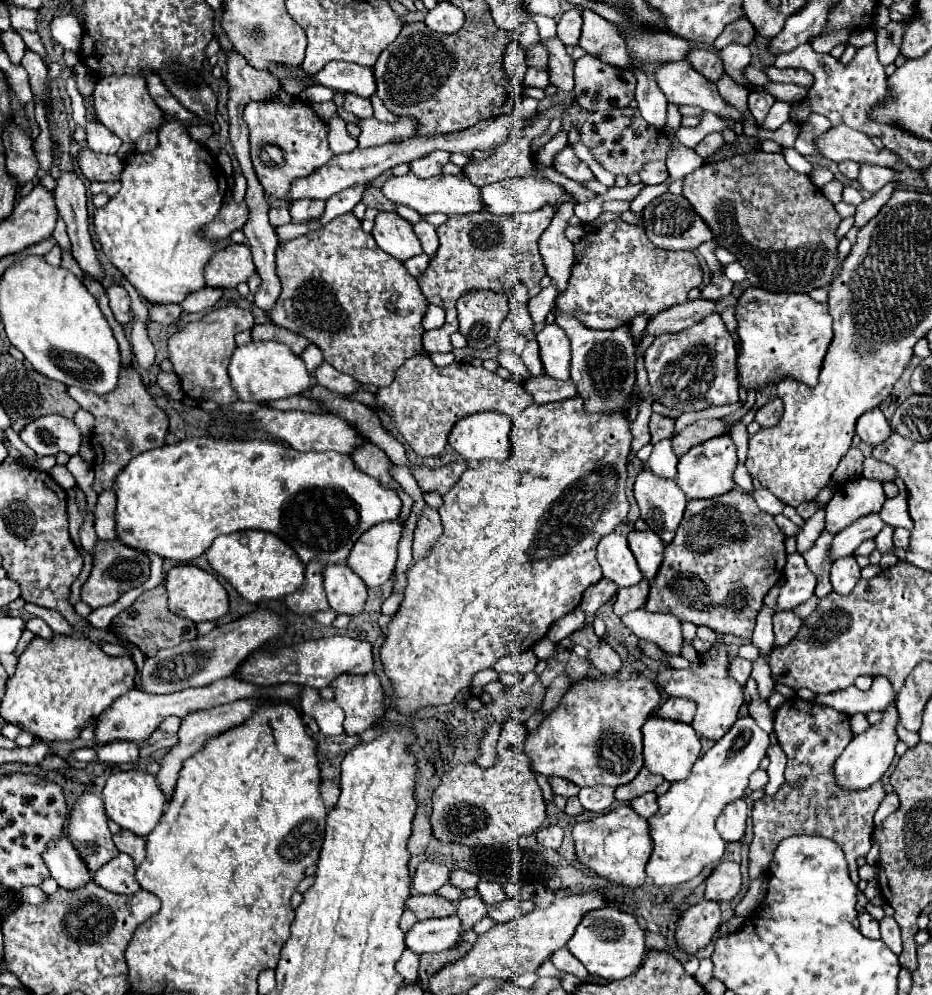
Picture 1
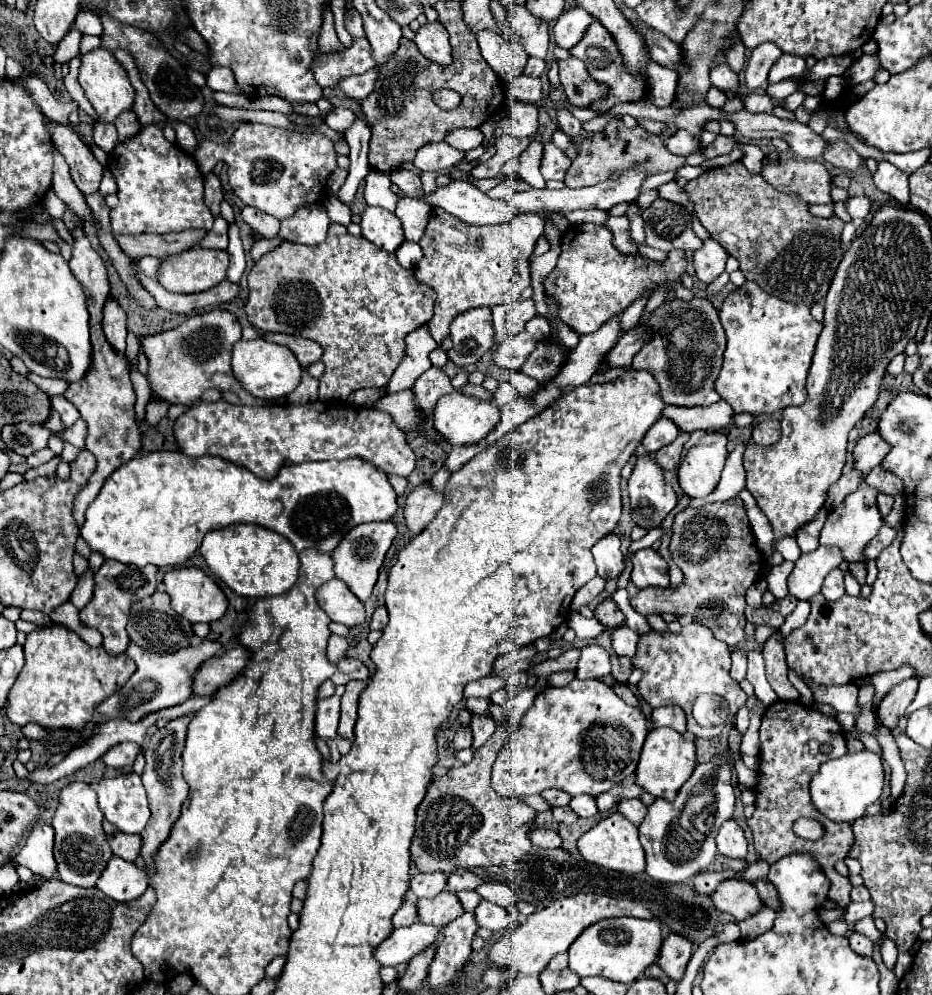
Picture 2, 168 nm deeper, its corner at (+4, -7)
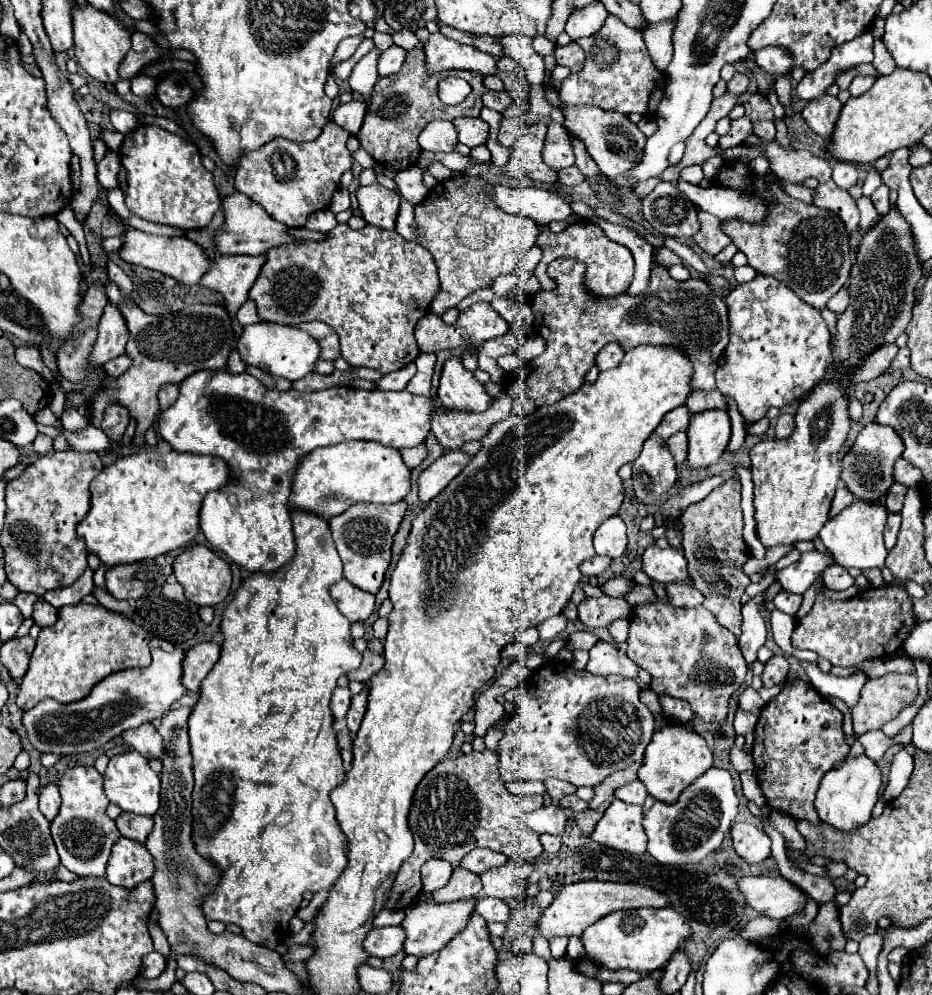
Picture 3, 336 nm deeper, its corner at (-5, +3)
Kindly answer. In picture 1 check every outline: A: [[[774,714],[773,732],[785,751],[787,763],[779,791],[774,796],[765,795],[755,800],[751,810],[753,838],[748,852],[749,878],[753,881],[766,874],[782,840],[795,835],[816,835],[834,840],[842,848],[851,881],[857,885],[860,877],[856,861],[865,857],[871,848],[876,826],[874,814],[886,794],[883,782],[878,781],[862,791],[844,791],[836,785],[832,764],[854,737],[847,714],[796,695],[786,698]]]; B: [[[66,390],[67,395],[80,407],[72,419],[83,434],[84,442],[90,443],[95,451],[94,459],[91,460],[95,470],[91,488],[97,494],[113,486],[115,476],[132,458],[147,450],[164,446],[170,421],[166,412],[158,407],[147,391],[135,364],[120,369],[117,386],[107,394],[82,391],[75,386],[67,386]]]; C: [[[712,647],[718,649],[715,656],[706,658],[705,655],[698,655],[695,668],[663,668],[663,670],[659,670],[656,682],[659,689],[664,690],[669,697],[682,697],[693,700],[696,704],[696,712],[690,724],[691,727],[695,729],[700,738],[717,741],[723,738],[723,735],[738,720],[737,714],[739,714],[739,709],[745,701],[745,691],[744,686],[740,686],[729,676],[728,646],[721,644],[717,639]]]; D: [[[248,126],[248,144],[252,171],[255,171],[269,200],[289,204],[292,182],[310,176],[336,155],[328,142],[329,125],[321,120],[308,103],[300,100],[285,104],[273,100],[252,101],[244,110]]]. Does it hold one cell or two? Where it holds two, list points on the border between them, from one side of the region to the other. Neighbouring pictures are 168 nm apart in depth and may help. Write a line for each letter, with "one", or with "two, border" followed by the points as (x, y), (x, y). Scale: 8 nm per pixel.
A: one
B: two, border (80, 409), (88, 411), (93, 418), (93, 426), (88, 441)
C: one
D: one

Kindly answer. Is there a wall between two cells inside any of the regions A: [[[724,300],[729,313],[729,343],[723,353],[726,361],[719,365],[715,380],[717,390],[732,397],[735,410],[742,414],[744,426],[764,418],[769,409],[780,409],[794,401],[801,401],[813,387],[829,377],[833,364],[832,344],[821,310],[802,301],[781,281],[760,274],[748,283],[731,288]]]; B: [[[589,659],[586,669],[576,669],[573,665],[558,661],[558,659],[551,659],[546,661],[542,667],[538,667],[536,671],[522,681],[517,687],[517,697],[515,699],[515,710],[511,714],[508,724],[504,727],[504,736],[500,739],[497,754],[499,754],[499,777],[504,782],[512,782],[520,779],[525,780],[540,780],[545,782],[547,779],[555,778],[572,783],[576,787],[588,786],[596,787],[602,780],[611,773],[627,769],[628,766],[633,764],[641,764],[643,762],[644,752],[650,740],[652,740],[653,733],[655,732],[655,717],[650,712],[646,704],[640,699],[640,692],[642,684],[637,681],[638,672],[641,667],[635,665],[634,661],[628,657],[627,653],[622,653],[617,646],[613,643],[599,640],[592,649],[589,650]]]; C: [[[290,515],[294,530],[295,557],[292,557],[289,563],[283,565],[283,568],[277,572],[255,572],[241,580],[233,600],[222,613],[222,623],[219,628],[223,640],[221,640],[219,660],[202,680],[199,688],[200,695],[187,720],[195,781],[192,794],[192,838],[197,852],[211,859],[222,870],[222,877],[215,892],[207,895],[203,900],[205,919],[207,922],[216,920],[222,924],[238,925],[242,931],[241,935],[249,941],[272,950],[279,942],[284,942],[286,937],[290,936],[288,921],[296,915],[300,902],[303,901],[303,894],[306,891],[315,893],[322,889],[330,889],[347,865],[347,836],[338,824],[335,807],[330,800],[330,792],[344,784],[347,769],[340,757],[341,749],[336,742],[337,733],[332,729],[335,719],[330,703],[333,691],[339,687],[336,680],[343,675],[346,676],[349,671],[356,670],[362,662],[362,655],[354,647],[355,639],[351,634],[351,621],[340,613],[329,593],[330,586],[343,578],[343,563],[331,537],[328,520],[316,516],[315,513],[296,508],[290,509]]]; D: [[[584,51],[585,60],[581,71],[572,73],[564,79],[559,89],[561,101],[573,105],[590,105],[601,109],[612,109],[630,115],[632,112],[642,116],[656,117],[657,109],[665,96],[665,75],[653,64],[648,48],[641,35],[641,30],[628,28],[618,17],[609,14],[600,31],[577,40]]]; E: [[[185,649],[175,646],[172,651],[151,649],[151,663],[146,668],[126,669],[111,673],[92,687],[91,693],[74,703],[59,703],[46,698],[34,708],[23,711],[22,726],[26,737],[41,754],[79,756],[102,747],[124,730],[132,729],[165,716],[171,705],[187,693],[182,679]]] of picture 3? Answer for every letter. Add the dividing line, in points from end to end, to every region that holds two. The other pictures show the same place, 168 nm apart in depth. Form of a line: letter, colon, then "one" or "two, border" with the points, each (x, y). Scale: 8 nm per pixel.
A: one
B: two, border (585, 670), (604, 675), (614, 673), (636, 680)
C: one
D: one
E: one

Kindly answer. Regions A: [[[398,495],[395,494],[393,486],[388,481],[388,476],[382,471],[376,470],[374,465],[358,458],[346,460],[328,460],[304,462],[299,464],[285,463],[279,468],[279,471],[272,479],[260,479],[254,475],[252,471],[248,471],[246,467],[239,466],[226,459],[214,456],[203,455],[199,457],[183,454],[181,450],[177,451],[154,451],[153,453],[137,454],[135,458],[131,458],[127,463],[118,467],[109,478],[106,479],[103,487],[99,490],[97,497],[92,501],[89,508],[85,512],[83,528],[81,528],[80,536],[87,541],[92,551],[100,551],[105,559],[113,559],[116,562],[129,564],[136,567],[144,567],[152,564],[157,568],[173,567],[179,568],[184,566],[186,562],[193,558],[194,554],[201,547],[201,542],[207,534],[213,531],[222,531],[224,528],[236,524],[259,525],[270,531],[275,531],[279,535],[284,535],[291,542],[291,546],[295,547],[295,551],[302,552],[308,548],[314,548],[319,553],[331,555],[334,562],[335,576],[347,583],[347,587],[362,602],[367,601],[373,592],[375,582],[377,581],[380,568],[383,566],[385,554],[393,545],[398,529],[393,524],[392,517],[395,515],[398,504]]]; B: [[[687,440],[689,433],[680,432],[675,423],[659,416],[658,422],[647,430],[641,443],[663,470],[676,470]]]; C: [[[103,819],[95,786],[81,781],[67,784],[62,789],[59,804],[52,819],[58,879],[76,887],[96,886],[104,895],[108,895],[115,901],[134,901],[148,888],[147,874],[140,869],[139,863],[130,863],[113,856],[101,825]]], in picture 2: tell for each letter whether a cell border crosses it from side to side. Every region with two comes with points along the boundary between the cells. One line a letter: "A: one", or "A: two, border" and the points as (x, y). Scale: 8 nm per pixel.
A: two, border (391, 520), (360, 522), (340, 540), (331, 555)
B: two, border (679, 431), (672, 441), (662, 446), (653, 455)
C: two, border (114, 856), (100, 873), (96, 880), (96, 885)

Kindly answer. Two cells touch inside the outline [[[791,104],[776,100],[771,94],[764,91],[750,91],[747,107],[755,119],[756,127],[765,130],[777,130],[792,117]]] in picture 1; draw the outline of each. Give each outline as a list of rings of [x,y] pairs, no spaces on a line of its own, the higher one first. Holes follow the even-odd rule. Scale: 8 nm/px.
[[[750,91],[747,99],[747,107],[755,119],[756,127],[761,128],[764,125],[764,118],[767,116],[772,104],[775,103],[775,98],[764,91]]]
[[[775,100],[775,103],[772,104],[771,109],[769,109],[767,116],[764,118],[764,125],[761,128],[774,131],[783,126],[785,122],[792,118],[791,106],[789,102]]]

